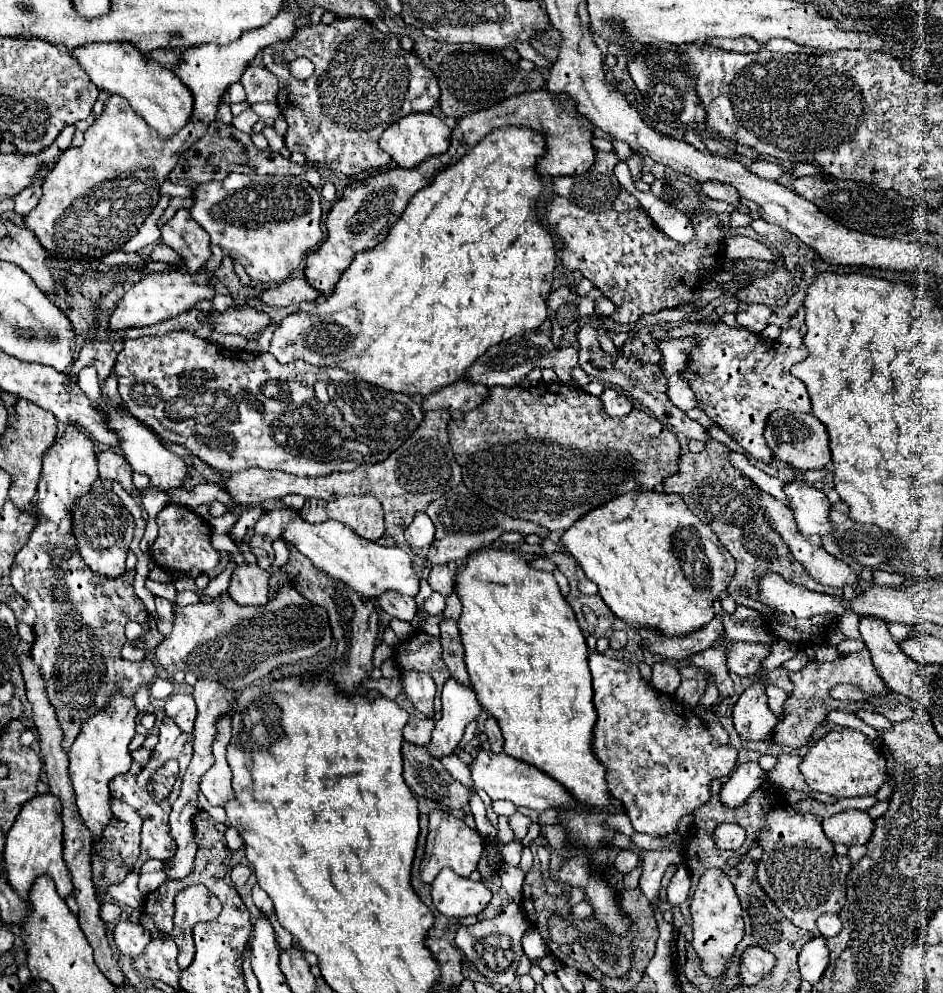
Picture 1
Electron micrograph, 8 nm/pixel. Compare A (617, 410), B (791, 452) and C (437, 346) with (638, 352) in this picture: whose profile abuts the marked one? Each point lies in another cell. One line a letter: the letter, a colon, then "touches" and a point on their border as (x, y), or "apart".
A: apart
B: apart
C: apart

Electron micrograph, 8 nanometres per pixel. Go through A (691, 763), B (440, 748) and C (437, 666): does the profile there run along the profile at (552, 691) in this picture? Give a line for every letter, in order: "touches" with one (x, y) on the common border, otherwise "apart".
A: touches (593, 726)
B: touches (476, 697)
C: apart

